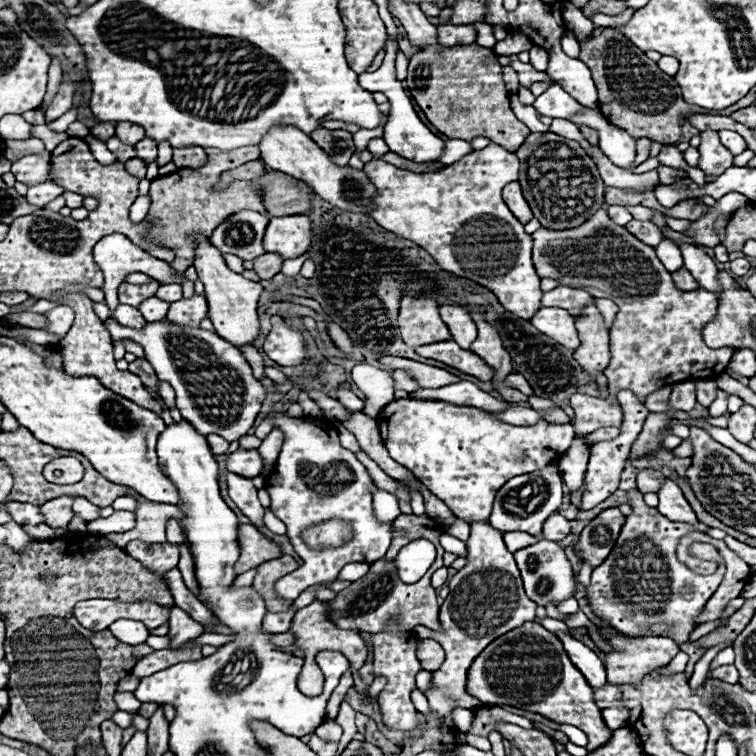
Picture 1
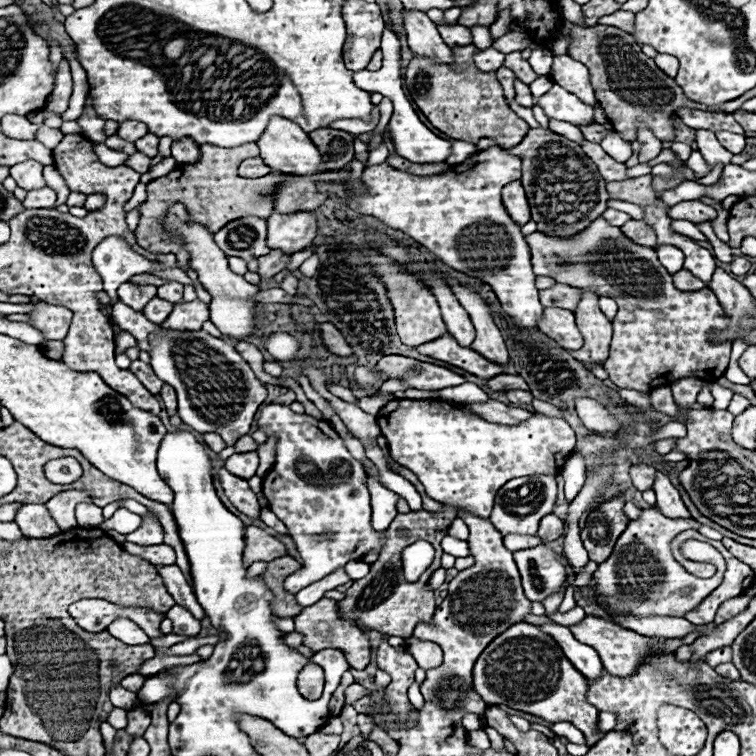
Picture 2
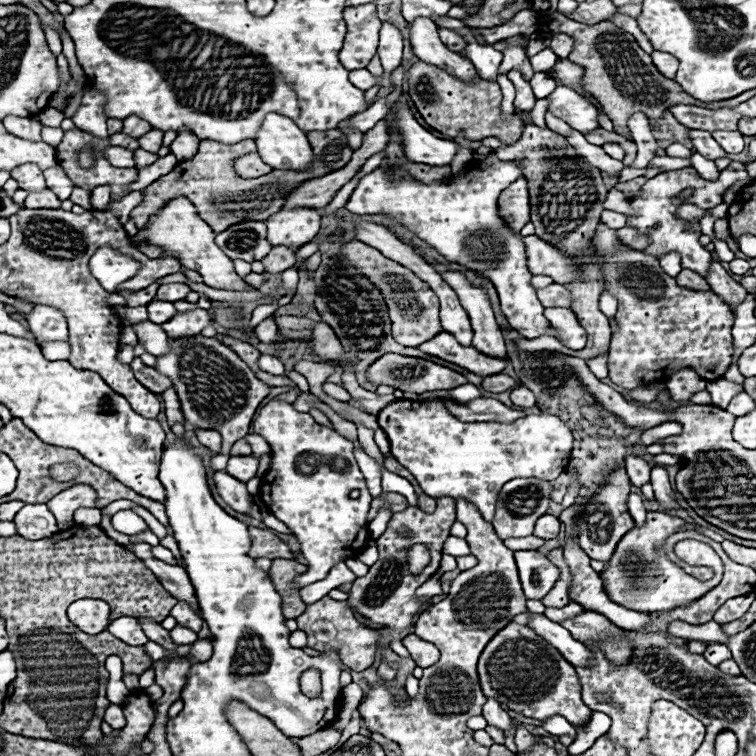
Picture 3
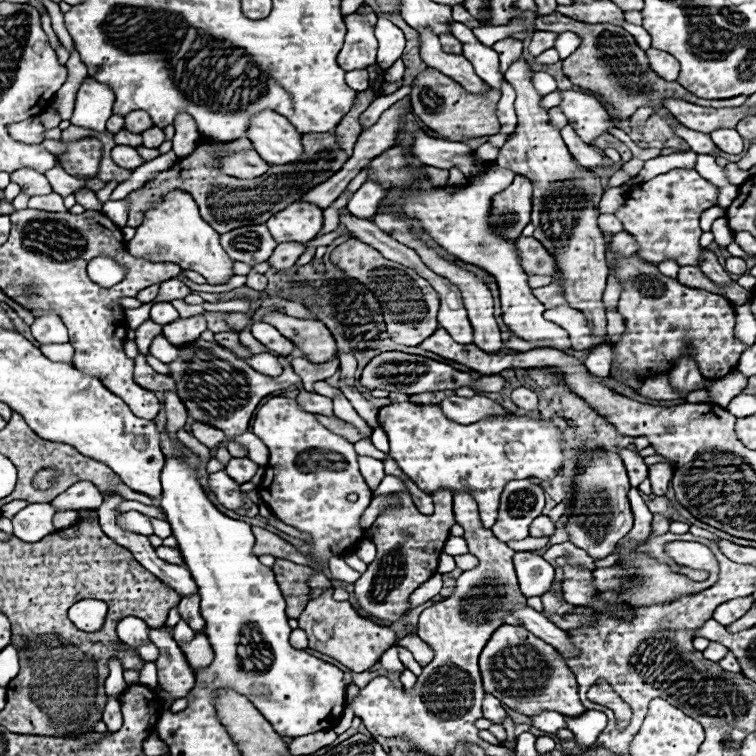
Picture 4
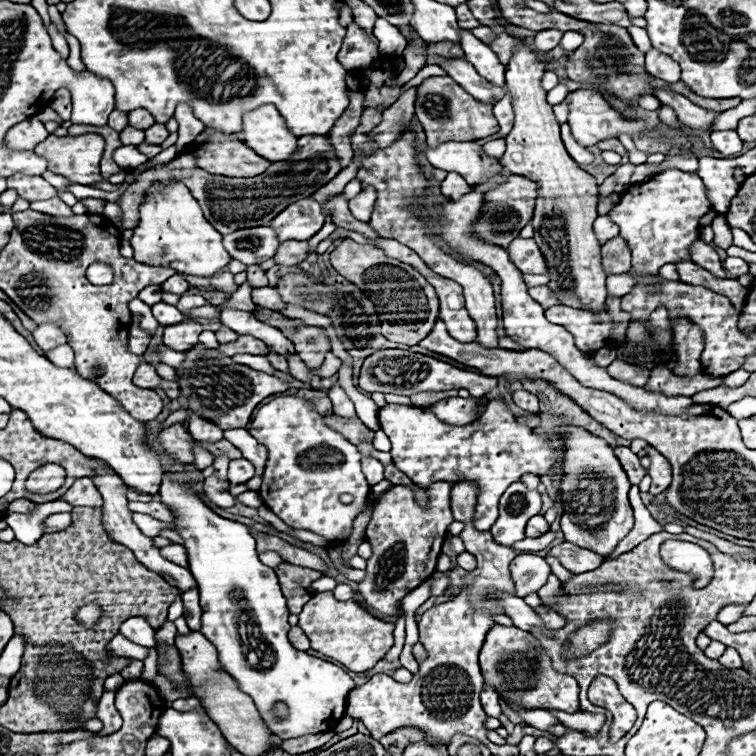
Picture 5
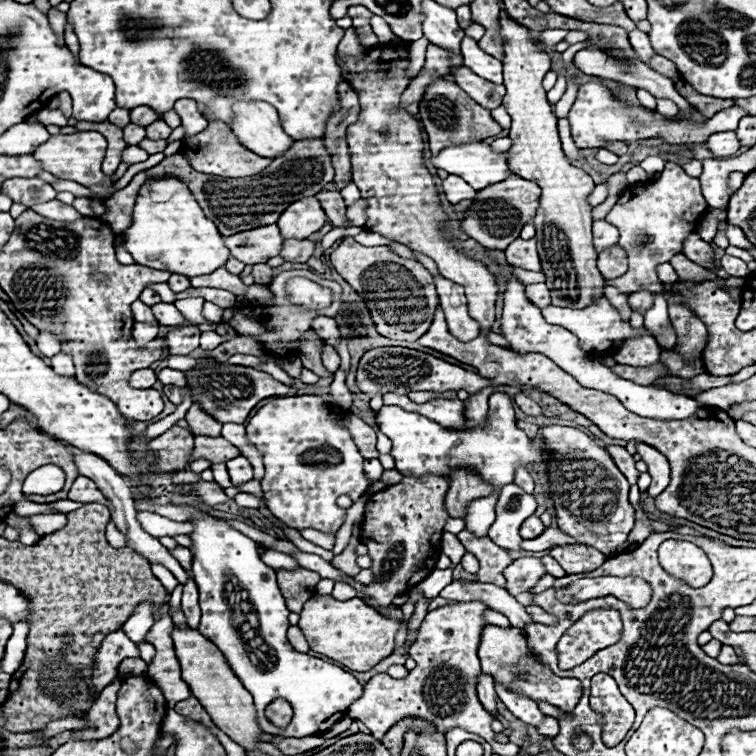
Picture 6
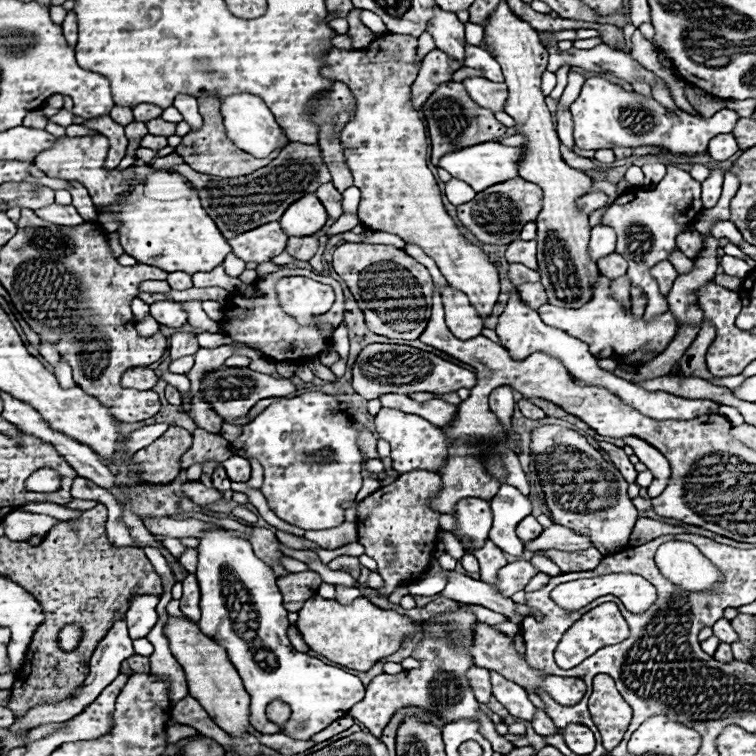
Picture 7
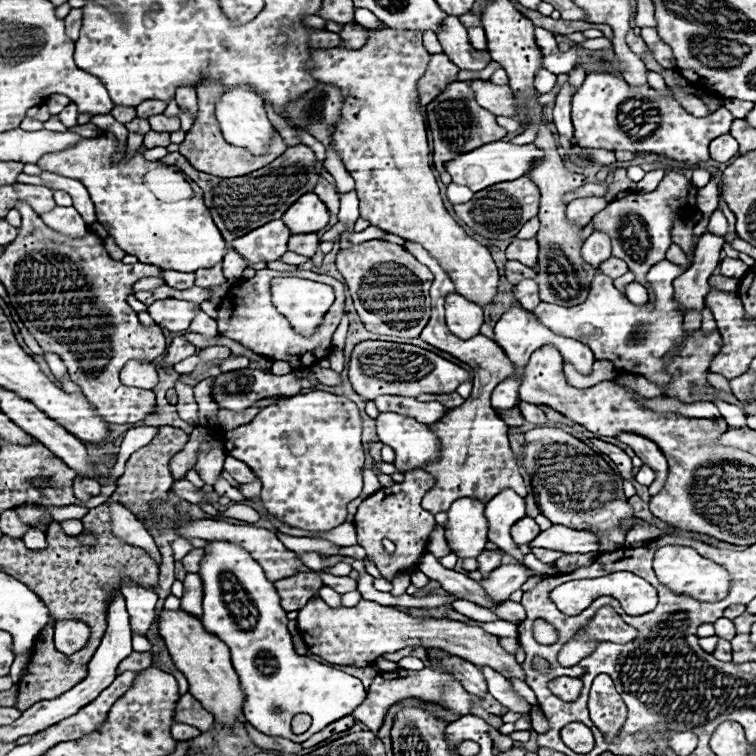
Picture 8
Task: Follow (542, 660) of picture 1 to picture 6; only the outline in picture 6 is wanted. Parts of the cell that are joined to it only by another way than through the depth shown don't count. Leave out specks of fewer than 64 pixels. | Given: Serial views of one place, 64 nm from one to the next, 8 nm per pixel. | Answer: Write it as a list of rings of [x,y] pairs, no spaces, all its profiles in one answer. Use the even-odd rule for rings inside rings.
[[[486,626],[482,632],[482,644],[478,648],[482,672],[492,676],[504,688],[524,694],[534,702],[548,702],[558,706],[564,712],[572,712],[582,696],[582,684],[576,678],[560,678],[552,674],[552,670],[538,662],[534,654],[528,650],[526,632],[520,628],[500,628],[500,626]]]

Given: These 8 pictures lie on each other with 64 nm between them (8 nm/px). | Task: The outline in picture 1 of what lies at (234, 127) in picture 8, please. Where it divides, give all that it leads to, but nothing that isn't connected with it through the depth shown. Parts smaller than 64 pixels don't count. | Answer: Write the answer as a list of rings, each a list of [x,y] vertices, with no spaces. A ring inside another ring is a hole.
[[[274,126],[260,144],[262,160],[288,176],[304,180],[320,198],[334,204],[340,210],[354,212],[354,214],[370,214],[374,210],[374,198],[378,196],[376,186],[370,178],[352,166],[336,166],[328,152],[324,152],[308,134],[300,132],[294,126]]]

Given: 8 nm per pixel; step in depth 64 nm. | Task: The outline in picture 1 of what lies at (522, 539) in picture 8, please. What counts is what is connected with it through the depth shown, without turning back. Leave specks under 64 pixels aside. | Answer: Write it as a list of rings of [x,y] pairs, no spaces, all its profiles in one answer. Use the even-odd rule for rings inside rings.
[[[556,512],[556,514],[552,514],[552,516],[546,520],[542,536],[544,536],[546,540],[560,542],[560,540],[564,540],[564,538],[570,534],[570,530],[572,530],[572,528],[570,528],[570,520],[566,520],[564,516],[560,516],[560,514]]]

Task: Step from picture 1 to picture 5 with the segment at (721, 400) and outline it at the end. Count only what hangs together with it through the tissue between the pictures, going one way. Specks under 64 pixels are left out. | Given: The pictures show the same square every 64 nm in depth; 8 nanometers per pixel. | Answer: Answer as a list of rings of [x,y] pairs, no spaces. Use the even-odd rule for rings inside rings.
[[[736,370],[734,374],[730,374],[730,376],[724,378],[722,386],[726,386],[726,388],[738,388],[738,386],[742,386],[742,384],[748,380],[748,376],[750,376],[750,374],[746,374],[744,370]]]

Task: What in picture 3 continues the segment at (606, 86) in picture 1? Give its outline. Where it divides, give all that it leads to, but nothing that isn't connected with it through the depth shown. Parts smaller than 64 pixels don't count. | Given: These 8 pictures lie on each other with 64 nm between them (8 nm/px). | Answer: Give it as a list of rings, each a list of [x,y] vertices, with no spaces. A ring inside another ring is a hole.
[[[554,12],[542,24],[544,32],[566,32],[574,38],[576,52],[572,52],[568,59],[570,62],[582,64],[584,68],[584,88],[600,102],[602,110],[614,122],[614,130],[624,138],[632,138],[628,120],[634,112],[644,112],[646,118],[662,118],[664,110],[676,104],[690,104],[700,106],[700,100],[694,100],[686,94],[674,80],[664,78],[658,68],[652,64],[652,58],[638,46],[632,34],[616,28],[612,22],[600,22],[594,26],[580,24],[576,20],[566,18],[560,12]]]

